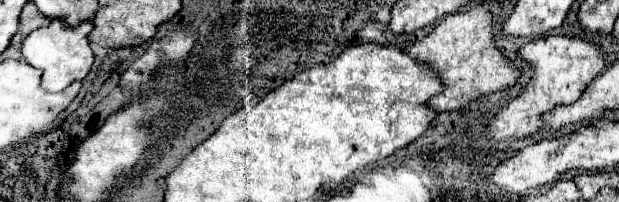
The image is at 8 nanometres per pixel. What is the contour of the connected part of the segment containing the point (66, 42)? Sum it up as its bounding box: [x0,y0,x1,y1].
[22,20,94,92]

